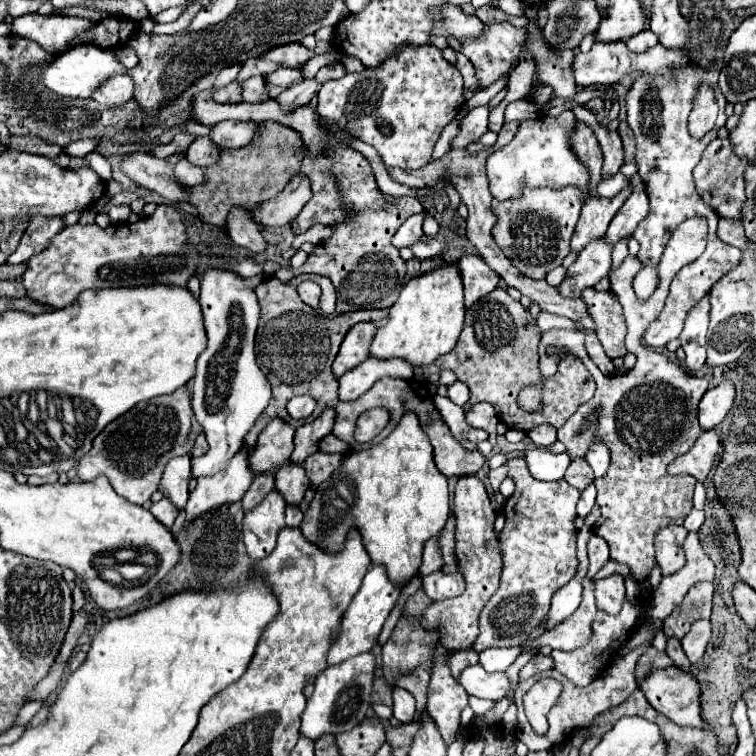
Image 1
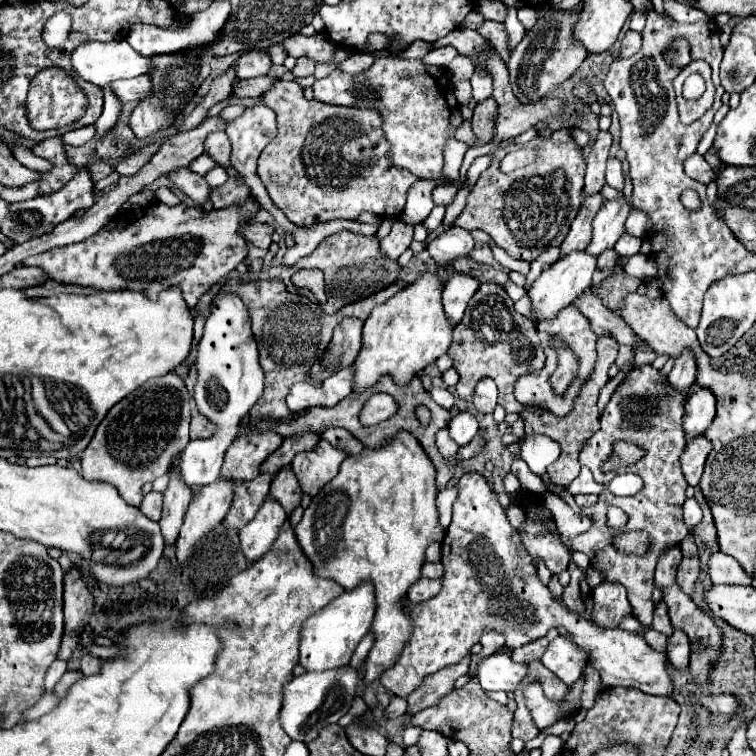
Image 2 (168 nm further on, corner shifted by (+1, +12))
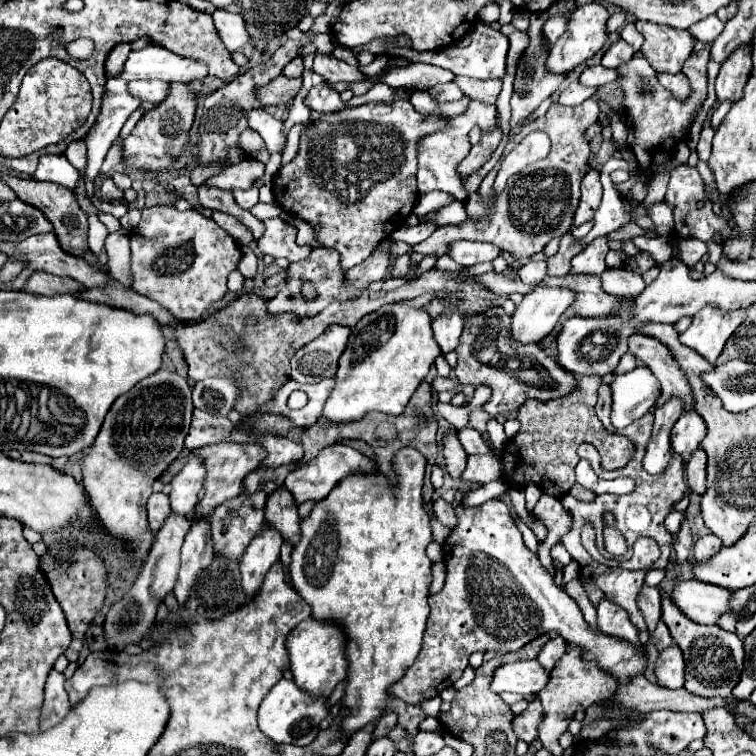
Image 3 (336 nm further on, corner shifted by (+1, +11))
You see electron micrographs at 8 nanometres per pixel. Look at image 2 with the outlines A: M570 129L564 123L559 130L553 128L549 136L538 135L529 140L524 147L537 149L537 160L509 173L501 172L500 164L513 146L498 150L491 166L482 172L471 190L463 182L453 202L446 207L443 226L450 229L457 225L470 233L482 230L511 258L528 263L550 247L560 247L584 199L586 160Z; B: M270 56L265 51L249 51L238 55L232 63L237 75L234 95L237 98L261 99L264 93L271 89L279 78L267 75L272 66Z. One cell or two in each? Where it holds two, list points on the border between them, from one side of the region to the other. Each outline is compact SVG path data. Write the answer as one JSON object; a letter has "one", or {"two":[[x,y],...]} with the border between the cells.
{"A":{"two":[[470,190],[466,203],[454,220],[454,224]]},"B":{"two":[[266,75],[251,77],[237,80]]}}

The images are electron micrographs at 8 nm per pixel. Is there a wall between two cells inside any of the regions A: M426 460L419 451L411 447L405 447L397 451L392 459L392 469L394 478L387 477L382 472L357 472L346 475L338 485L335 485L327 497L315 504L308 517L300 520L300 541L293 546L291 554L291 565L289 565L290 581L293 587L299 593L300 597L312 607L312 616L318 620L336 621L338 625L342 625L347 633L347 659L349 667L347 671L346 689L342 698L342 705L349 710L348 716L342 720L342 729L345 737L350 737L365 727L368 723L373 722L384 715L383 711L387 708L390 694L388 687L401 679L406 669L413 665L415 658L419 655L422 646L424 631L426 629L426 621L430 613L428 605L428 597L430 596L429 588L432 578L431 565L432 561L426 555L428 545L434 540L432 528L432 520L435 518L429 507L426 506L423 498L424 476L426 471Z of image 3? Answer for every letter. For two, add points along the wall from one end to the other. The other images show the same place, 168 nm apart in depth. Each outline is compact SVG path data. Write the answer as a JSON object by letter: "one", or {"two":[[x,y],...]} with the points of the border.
{"A":"one"}

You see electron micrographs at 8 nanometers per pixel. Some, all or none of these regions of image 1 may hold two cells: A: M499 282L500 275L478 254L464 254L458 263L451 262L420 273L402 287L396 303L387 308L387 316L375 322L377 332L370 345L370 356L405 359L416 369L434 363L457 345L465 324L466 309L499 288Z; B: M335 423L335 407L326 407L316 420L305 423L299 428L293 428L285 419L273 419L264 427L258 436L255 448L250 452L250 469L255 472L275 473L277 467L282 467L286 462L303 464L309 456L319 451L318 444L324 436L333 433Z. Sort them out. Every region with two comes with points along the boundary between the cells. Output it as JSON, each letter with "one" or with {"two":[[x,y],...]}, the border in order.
{"A":{"two":[[458,263],[458,271],[461,275],[463,288],[463,303],[467,308]]},"B":{"two":[[296,428],[292,444],[290,460]]}}

